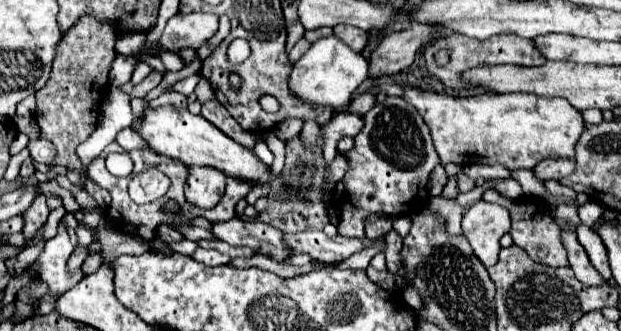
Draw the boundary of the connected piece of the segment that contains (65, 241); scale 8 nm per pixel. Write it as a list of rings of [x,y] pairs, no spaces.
[[[59,223],[57,234],[51,241],[45,243],[43,253],[31,265],[37,279],[47,283],[47,287],[49,287],[47,293],[53,297],[53,307],[65,291],[69,291],[83,279],[81,271],[73,273],[73,275],[67,271],[67,261],[69,261],[71,253],[73,253],[73,245],[69,241],[67,228],[63,223]]]

